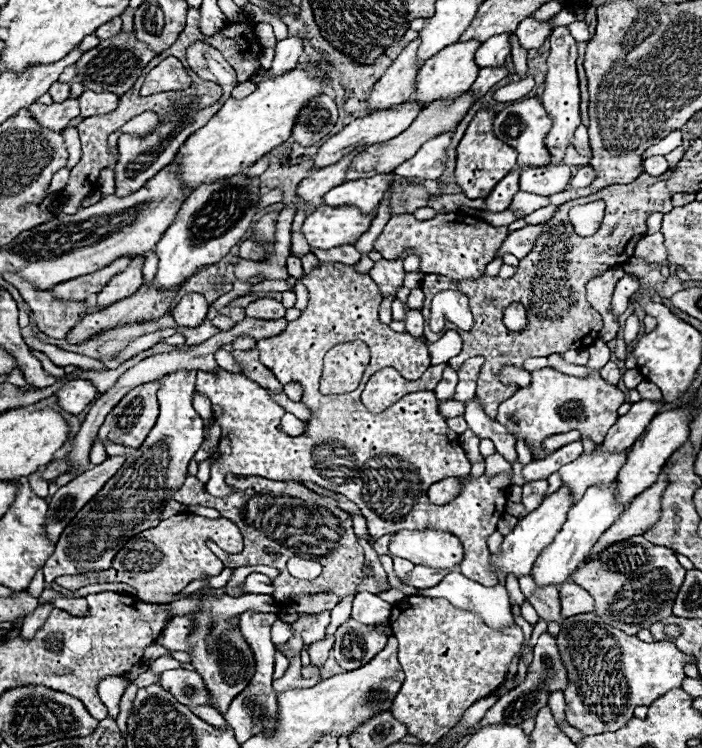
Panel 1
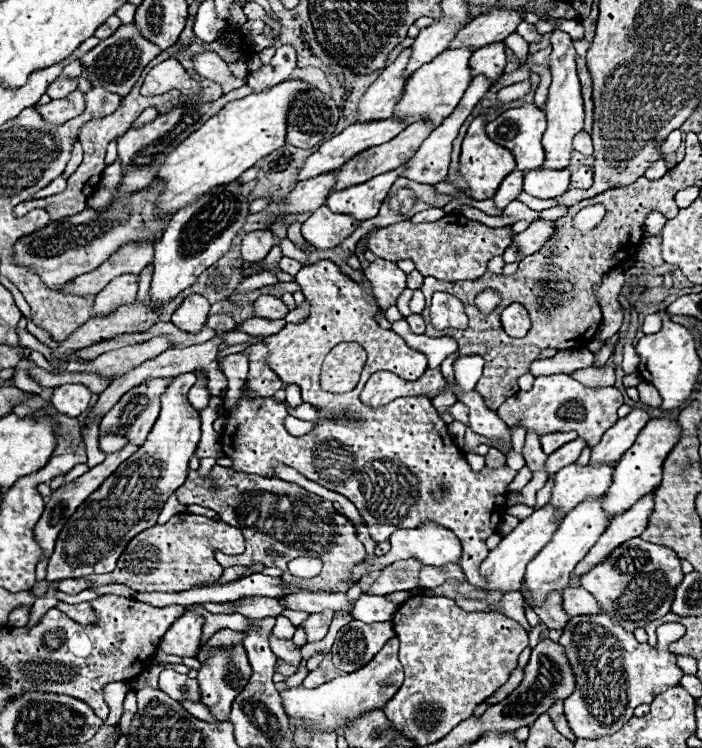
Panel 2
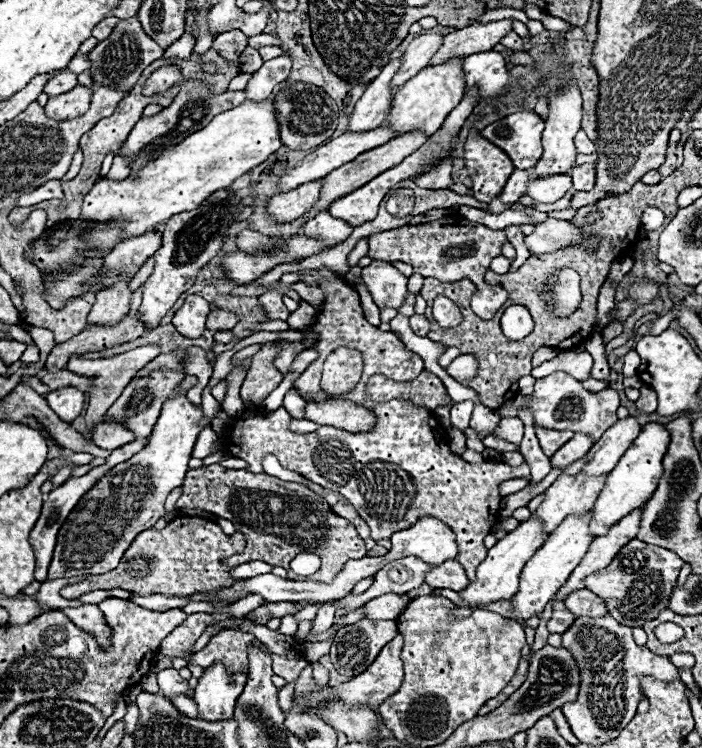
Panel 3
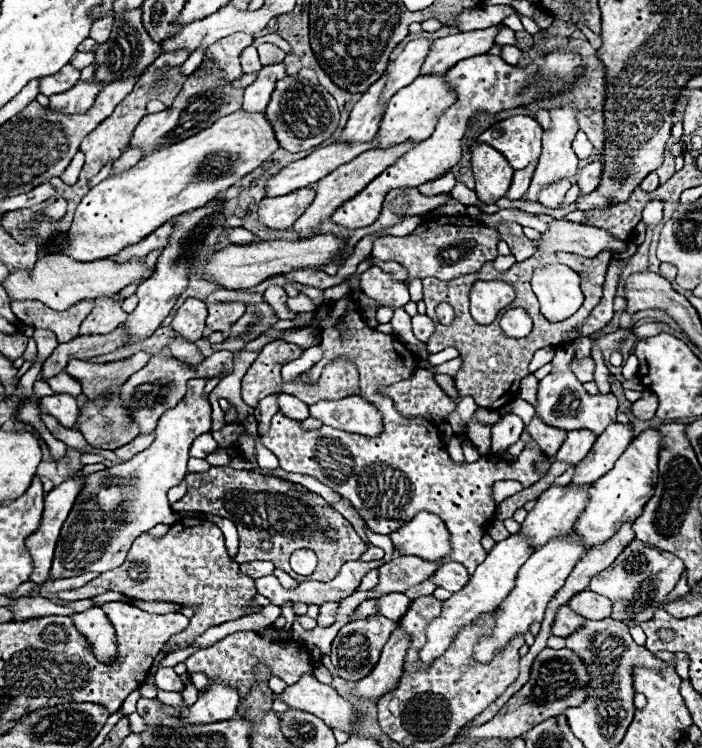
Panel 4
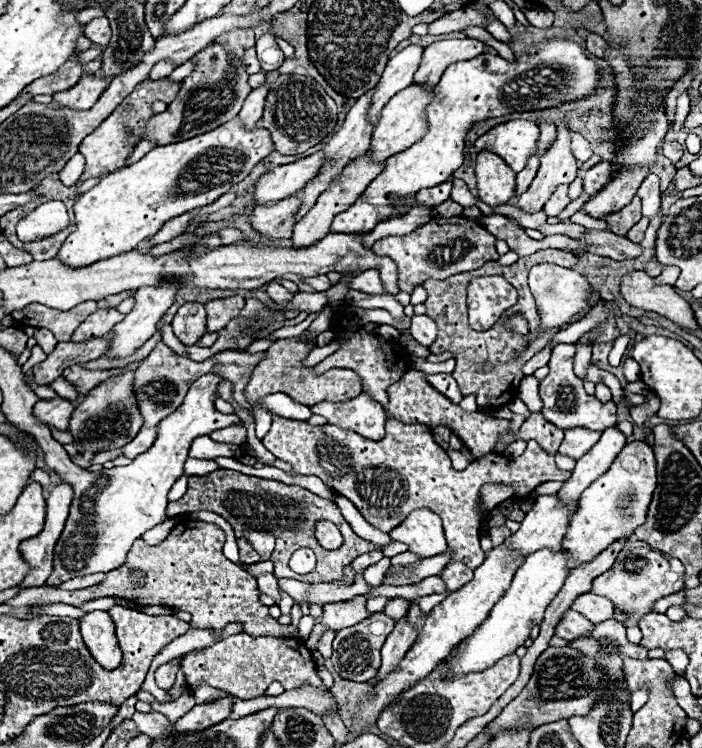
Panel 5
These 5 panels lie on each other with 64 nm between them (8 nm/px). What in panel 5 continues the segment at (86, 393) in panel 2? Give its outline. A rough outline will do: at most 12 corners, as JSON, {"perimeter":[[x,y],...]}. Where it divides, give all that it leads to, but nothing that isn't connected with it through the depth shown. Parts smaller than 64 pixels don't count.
{"perimeter":[[38,400],[34,416],[50,430],[66,430],[74,404]]}

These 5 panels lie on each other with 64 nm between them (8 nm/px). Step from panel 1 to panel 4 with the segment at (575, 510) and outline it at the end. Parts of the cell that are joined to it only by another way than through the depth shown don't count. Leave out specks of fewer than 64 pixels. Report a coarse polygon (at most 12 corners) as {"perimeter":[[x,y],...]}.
{"perimeter":[[570,534],[532,552],[494,628],[474,644],[486,664],[564,586],[584,548]]}

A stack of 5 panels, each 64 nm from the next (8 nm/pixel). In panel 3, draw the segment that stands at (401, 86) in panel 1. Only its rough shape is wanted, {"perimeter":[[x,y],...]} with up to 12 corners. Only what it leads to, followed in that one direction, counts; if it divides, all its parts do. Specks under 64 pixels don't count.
{"perimeter":[[400,60],[388,62],[354,106],[348,132],[384,124],[394,96],[390,80]]}

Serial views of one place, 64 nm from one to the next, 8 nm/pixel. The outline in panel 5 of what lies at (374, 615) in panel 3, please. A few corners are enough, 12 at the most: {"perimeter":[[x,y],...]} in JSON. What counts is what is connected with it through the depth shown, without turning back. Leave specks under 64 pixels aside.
{"perimeter":[[390,598],[384,614],[398,620],[408,614],[408,600]]}

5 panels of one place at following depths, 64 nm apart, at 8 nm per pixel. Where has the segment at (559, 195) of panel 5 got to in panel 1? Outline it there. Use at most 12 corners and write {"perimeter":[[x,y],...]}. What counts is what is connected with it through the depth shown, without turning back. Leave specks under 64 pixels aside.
{"perimeter":[[566,164],[520,170],[520,190],[538,196],[564,192]]}

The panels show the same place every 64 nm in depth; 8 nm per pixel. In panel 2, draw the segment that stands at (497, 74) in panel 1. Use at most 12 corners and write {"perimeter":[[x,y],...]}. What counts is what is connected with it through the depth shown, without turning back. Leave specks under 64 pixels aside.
{"perimeter":[[470,82],[456,110],[424,140],[404,176],[440,184],[450,168],[452,140],[490,84]]}

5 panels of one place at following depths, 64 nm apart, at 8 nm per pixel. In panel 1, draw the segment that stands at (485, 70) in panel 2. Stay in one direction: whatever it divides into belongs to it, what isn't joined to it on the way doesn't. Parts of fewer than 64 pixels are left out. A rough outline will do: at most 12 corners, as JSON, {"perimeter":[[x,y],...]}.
{"perimeter":[[508,34],[480,44],[474,58],[478,68],[504,64],[511,46]]}

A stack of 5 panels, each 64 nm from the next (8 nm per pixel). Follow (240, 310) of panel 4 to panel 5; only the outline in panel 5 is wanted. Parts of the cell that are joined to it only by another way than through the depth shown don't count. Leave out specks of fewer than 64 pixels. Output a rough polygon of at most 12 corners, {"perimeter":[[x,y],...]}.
{"perimeter":[[242,296],[204,304],[208,332],[222,330],[244,306]]}

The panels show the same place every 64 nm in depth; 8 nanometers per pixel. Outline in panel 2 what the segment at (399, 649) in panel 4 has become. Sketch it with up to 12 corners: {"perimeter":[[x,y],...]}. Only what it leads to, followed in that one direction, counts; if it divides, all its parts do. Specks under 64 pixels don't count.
{"perimeter":[[392,638],[352,674],[282,692],[288,718],[336,730],[404,680]]}

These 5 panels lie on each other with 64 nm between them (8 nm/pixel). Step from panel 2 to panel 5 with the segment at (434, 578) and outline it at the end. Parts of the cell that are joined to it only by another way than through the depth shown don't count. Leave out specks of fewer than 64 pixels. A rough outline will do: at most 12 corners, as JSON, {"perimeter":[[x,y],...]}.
{"perimeter":[[460,562],[440,574],[450,592],[472,580],[472,570]]}

